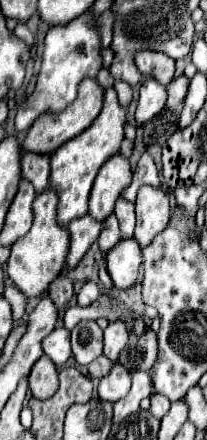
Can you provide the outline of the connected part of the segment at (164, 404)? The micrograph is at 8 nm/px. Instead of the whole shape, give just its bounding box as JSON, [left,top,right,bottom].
[150,394,170,420]

